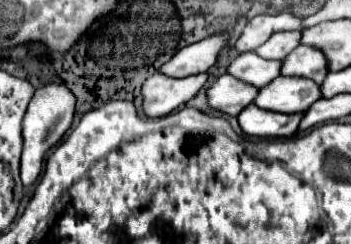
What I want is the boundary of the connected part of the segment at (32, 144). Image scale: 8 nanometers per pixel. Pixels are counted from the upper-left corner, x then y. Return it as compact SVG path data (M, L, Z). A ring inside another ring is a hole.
M47 84L35 90L27 112L23 116L23 156L21 156L21 180L23 186L31 186L43 168L43 158L51 146L55 146L73 122L75 96L63 84Z

